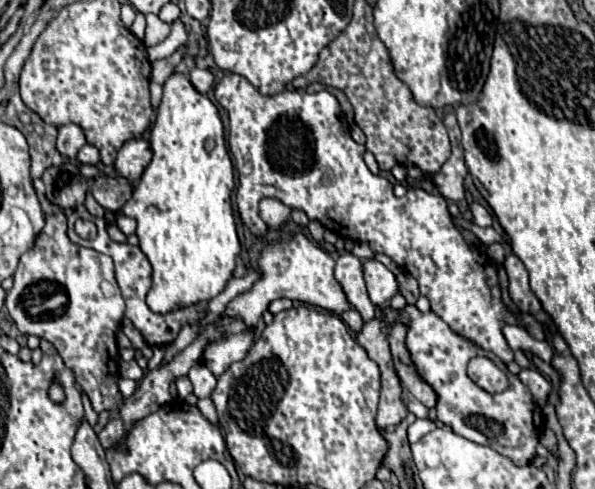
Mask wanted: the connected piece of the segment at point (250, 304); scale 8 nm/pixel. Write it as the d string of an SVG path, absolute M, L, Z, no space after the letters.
M294 234L290 240L278 240L278 242L266 244L258 258L258 272L260 272L260 278L254 282L254 286L238 294L226 306L220 318L240 318L248 330L254 330L258 320L262 318L262 312L276 298L300 300L304 304L312 304L336 314L350 310L350 304L342 294L342 288L334 280L334 258L322 248L318 248L304 234Z

